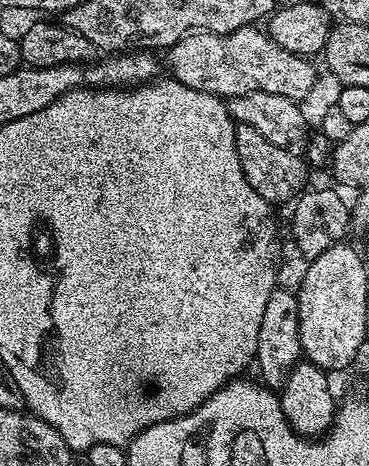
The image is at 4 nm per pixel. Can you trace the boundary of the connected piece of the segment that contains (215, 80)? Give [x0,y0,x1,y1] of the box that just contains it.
[164,26,318,101]

